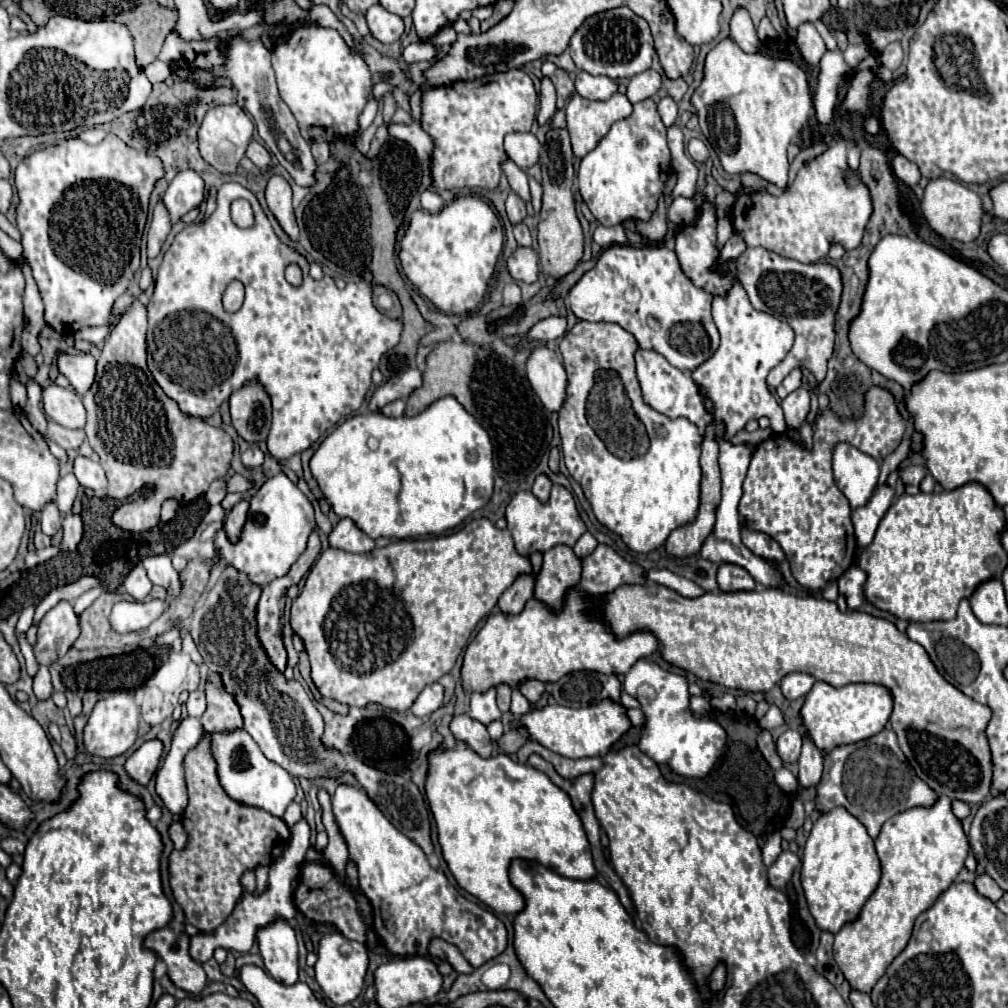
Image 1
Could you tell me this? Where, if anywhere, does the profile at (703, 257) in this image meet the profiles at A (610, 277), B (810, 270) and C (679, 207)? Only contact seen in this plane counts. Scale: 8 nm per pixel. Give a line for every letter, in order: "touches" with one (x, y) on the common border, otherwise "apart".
A: touches (689, 277)
B: touches (735, 269)
C: touches (696, 217)

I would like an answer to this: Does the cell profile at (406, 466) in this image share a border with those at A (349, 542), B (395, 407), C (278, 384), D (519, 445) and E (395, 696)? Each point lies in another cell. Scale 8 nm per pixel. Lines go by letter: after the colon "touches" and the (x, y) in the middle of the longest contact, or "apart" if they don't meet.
A: touches (358, 527)
B: touches (391, 416)
C: touches (336, 425)
D: touches (470, 414)
E: touches (401, 538)

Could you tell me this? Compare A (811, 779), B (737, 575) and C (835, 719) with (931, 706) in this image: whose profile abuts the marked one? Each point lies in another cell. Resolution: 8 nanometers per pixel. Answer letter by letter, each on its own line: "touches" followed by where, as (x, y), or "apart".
A: apart
B: touches (738, 591)
C: touches (864, 682)

